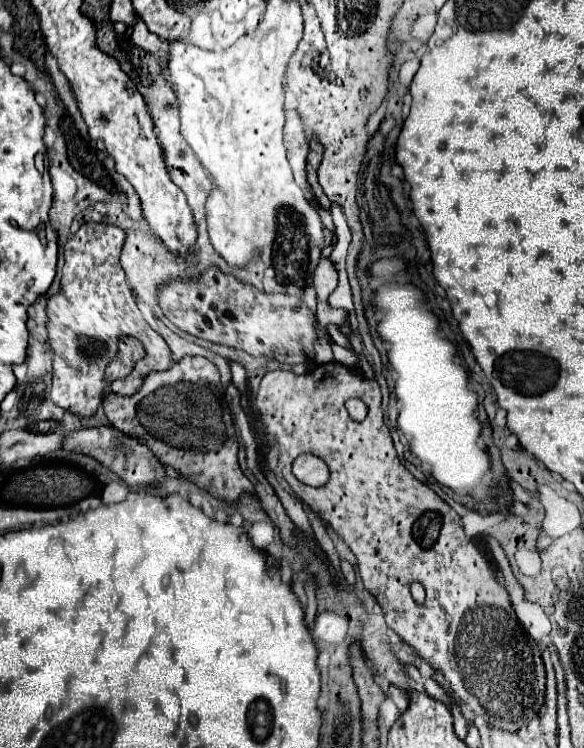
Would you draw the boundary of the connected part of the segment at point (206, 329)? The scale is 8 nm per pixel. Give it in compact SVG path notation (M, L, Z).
M207 269L197 283L173 281L165 285L159 305L173 325L195 337L237 347L255 357L277 359L287 365L313 359L313 315L299 297L263 293L251 285L239 283L231 275Z

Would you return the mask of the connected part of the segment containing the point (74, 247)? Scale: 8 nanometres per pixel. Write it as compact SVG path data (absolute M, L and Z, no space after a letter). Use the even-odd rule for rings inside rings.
M83 223L79 227L79 231L75 235L71 235L67 239L67 243L63 245L65 265L63 265L61 289L59 289L59 293L49 297L49 301L47 301L47 333L49 333L49 345L53 349L53 353L55 353L51 399L53 399L53 403L57 407L61 407L61 409L65 409L69 413L75 413L79 417L87 417L87 415L93 415L97 411L97 407L101 405L101 393L103 391L111 391L111 393L117 393L117 395L133 395L135 391L139 391L139 387L143 385L143 379L149 373L165 371L165 369L169 369L173 365L171 351L165 345L163 337L157 335L147 325L141 311L137 309L137 303L135 303L133 291L131 291L131 287L127 283L125 271L119 265L119 253L121 253L123 239L125 239L125 233L115 225ZM123 335L137 337L145 345L147 355L143 360L139 361L139 367L135 367L123 381L105 383L103 381L103 371L115 359L117 341Z

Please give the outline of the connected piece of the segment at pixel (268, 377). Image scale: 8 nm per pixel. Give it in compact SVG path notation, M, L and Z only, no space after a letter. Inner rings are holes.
M339 363L319 365L303 375L277 369L267 371L261 377L253 407L259 411L267 433L273 433L277 441L277 473L281 473L289 489L353 551L363 585L375 595L385 613L387 625L411 645L419 657L445 675L455 697L467 703L475 715L487 713L491 719L497 719L497 723L503 723L503 727L511 727L509 731L519 729L517 725L525 719L525 709L537 709L537 715L545 705L545 665L541 659L541 647L519 625L509 595L505 587L495 581L485 557L475 543L467 541L461 517L401 465L383 421L379 383L351 373ZM351 397L361 399L369 409L361 423L353 421L345 409L345 401ZM303 453L317 455L327 463L331 477L323 487L309 487L293 477L291 463ZM413 581L419 581L425 587L427 595L423 605L417 605L411 597L409 585Z

